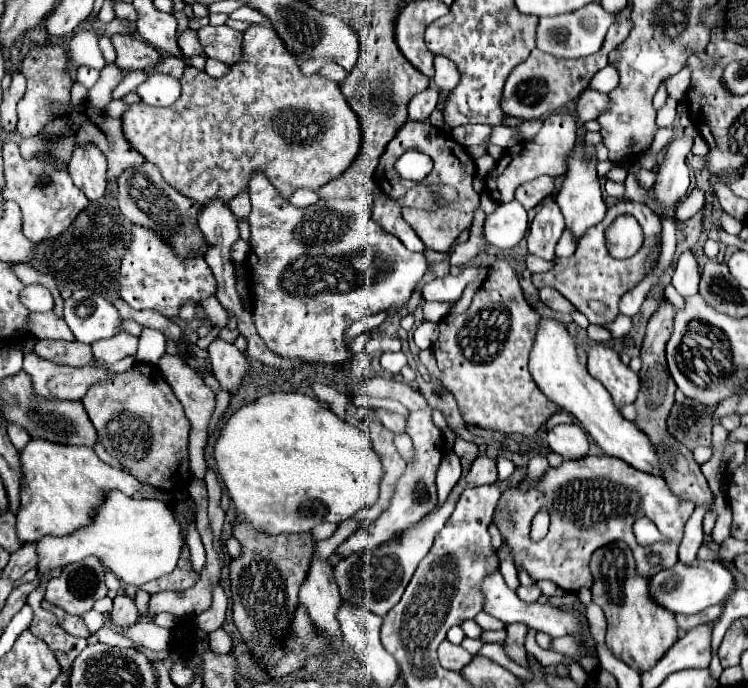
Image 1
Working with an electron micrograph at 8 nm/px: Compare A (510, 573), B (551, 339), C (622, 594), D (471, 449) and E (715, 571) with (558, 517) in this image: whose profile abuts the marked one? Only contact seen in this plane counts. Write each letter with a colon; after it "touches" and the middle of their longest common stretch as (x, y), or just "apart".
A: touches (512, 553)
B: touches (632, 465)
C: touches (609, 543)
D: apart
E: touches (663, 569)

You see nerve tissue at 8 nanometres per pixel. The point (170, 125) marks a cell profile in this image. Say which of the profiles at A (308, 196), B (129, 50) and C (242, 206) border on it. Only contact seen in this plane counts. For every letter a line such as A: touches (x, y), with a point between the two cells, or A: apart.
A: touches (303, 187)
B: apart
C: touches (236, 194)

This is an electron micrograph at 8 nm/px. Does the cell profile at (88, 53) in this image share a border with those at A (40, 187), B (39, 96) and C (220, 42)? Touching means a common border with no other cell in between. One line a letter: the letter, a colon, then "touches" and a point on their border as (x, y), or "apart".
A: apart
B: touches (67, 58)
C: apart

